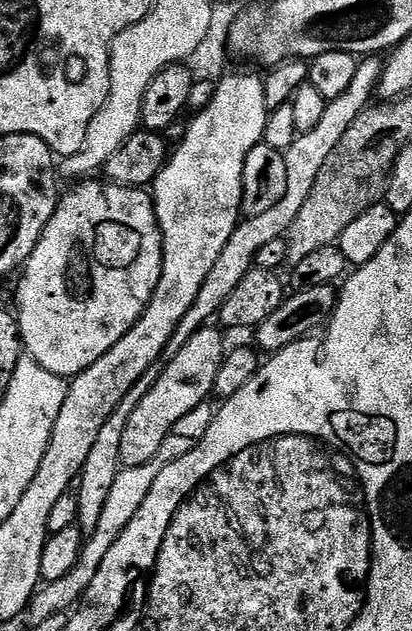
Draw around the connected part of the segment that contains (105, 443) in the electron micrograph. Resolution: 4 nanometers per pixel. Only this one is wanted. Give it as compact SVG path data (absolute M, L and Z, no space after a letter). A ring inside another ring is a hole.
M377 54L365 56L359 62L356 78L349 83L347 91L340 93L340 97L327 102L324 117L320 117L316 129L301 132L291 143L290 148L284 153L288 165L288 189L284 189L284 197L280 197L280 205L272 205L272 209L268 209L268 213L260 213L260 217L246 217L239 222L238 228L232 233L232 237L228 237L228 245L224 245L224 253L220 253L216 265L212 265L212 273L208 273L208 281L204 281L204 289L200 289L200 293L196 293L196 301L192 301L192 309L188 309L188 313L181 319L180 325L176 325L168 345L164 345L161 361L153 363L148 369L148 373L144 373L144 377L140 377L140 381L136 381L136 385L132 385L132 389L128 389L124 401L120 401L120 405L116 405L112 417L108 417L108 421L104 421L104 425L88 453L88 461L84 461L84 469L76 480L77 526L82 528L83 536L87 537L92 534L96 525L99 524L100 513L103 512L108 493L111 492L112 485L115 484L118 472L123 468L120 457L120 441L124 437L124 429L128 426L128 421L132 418L132 412L136 409L136 405L140 405L140 401L144 401L148 389L152 389L152 385L156 385L156 381L160 381L160 373L164 373L166 364L172 361L172 357L176 357L176 353L180 353L180 349L184 349L184 345L188 345L188 341L192 341L196 332L201 327L207 326L217 316L218 311L224 305L224 301L228 301L228 297L232 297L232 289L236 289L236 285L240 285L240 281L244 281L246 274L254 270L254 258L256 253L260 253L260 248L268 245L268 241L283 238L289 232L292 221L296 221L296 213L300 213L304 201L308 201L308 193L312 193L312 185L316 185L316 177L320 173L320 169L324 169L324 161L328 161L328 157L332 157L336 145L340 145L340 137L344 137L344 133L348 133L352 121L356 121L356 117L360 117L363 111L371 106L378 90L378 81L382 76L383 66L383 60Z

